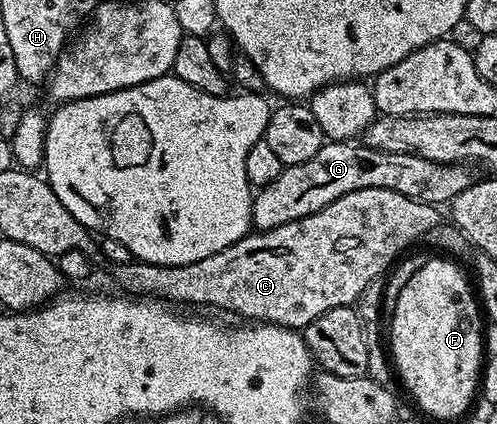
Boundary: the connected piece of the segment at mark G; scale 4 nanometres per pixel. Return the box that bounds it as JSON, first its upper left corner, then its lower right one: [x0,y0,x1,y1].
[253,142,472,232]

